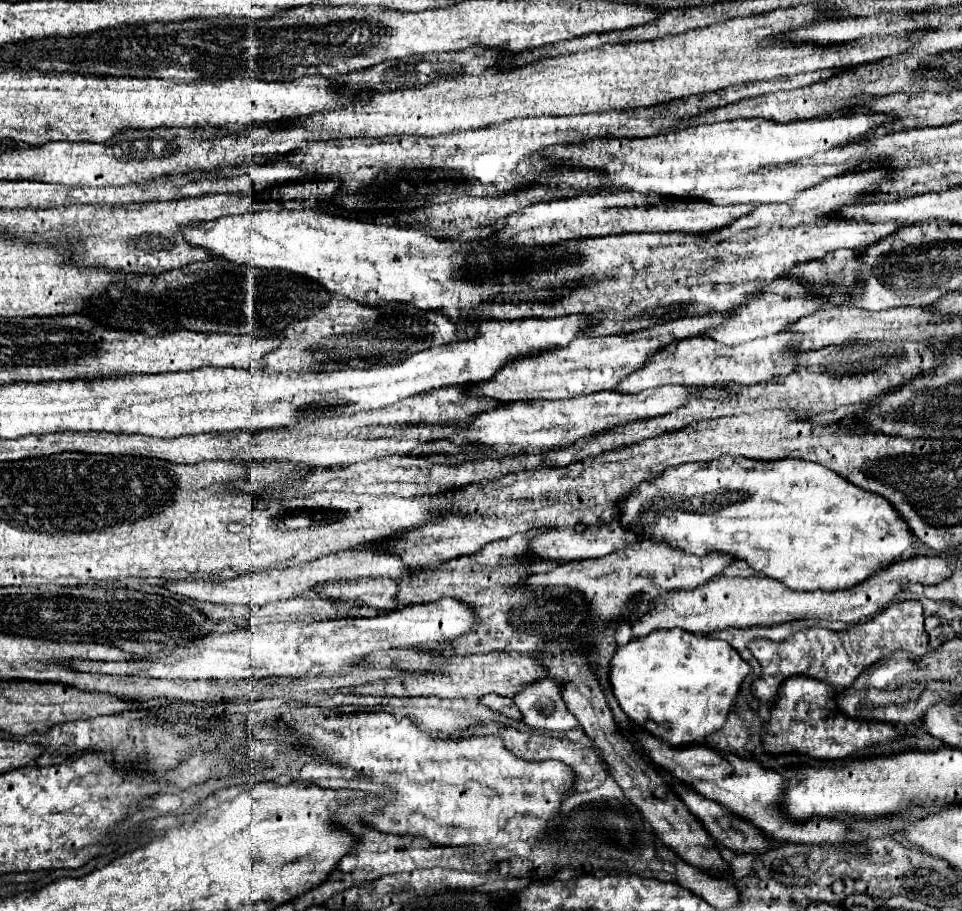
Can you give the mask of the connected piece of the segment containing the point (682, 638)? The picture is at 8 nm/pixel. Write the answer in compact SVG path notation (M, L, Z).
M670 628L618 646L610 660L608 682L620 708L634 724L672 746L680 746L698 742L724 726L738 686L750 670L728 642Z

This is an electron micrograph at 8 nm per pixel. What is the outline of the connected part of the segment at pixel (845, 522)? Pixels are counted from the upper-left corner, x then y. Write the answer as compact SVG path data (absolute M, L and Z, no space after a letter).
M722 456L722 458L712 460L712 462L688 462L688 464L672 466L672 468L666 468L664 474L656 476L656 480L646 480L636 490L622 496L616 502L616 510L620 512L620 516L618 516L620 526L624 530L634 530L636 534L640 534L642 540L666 542L666 544L670 544L674 548L680 548L686 554L694 554L694 556L704 556L704 554L710 554L710 552L728 554L728 556L734 556L736 560L746 562L758 574L768 576L768 578L776 578L776 580L780 580L782 584L786 584L788 588L794 588L794 590L828 590L828 592L834 592L834 590L852 588L852 586L868 580L868 576L872 576L876 570L894 562L904 550L908 550L912 546L912 534L910 534L908 524L898 516L898 512L892 508L892 504L888 500L884 500L878 494L866 492L866 490L850 484L848 480L844 480L842 476L838 476L836 472L832 472L832 470L820 466L820 464L794 460L794 458L752 460L752 458Z

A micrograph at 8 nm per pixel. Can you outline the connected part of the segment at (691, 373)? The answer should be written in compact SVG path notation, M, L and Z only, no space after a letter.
M776 334L776 336L766 336L752 340L748 344L738 344L738 346L720 346L718 342L702 336L694 338L684 338L678 340L676 344L668 344L644 364L644 368L638 368L632 372L632 376L626 376L622 380L622 392L636 394L646 388L656 388L664 384L680 384L680 386L718 386L718 384L738 384L738 386L748 386L748 384L758 384L766 382L774 376L788 376L796 364L798 364L798 354L788 352L786 348L790 344L796 344L800 336L796 334Z

